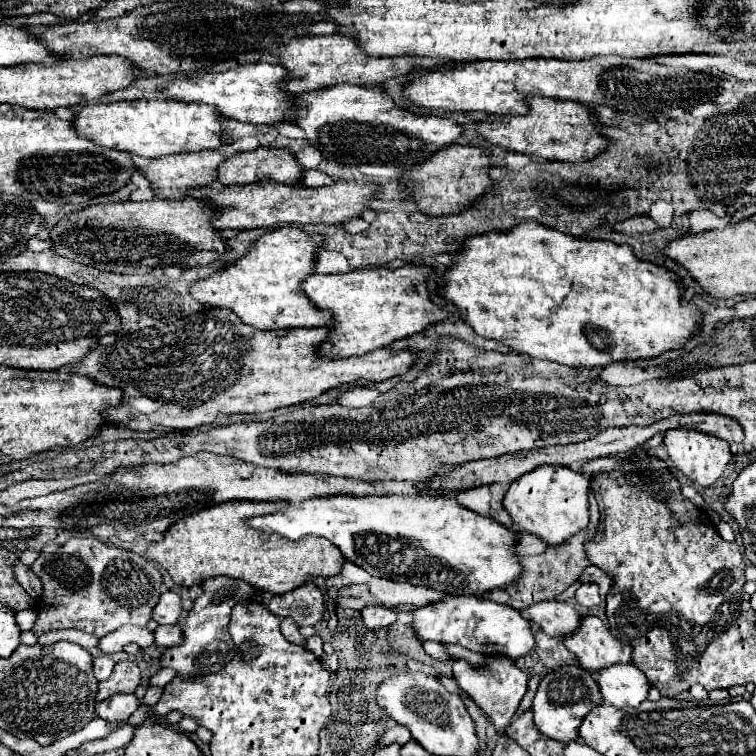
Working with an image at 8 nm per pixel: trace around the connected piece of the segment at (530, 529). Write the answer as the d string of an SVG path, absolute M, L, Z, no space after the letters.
M543 465L511 483L503 499L503 509L519 531L543 539L549 547L557 547L589 525L589 483L591 475L587 473L575 473L563 465Z

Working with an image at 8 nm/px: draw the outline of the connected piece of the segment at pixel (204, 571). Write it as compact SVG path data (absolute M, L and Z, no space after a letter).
M225 501L187 517L177 519L165 533L163 541L153 541L147 547L145 557L163 567L169 577L181 587L195 587L207 577L225 575L241 579L251 587L283 595L297 589L309 577L337 575L343 565L343 555L323 537L303 537L301 541L287 541L279 535L267 537L255 529L249 529L245 519L259 513L273 513L275 505L267 501Z

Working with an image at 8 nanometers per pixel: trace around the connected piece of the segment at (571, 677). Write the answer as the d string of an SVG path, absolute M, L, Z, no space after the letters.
M563 665L563 667L551 669L551 673L547 673L545 679L541 679L539 689L533 697L531 709L533 709L535 729L561 743L573 741L577 739L579 721L583 721L583 717L601 701L603 699L599 697L599 687L595 685L593 675L581 665Z

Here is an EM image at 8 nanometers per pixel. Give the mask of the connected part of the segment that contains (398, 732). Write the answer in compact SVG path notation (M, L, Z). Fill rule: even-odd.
M395 725L395 727L387 729L387 731L381 735L381 739L377 741L375 749L383 749L383 747L387 747L389 743L399 743L399 745L405 745L407 741L411 741L411 733L407 731L407 727Z

